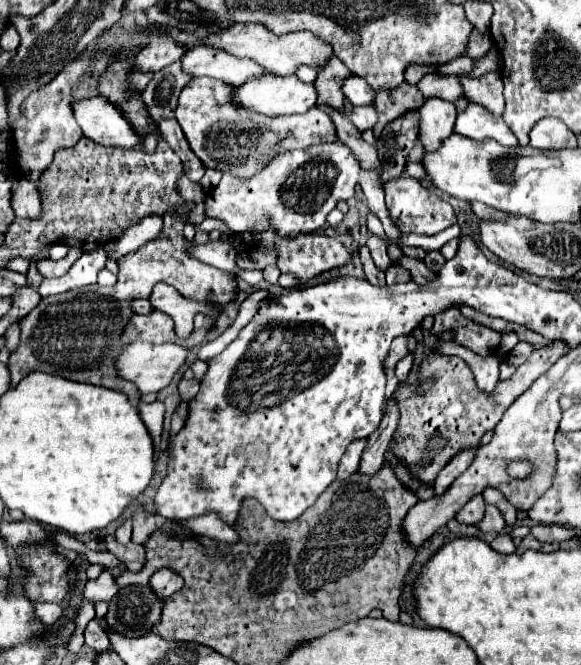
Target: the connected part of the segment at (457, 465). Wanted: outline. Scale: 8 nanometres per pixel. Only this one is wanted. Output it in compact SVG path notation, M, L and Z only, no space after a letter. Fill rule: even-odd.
M472 446L470 450L462 450L462 454L456 454L456 456L440 470L440 474L438 474L436 480L434 480L434 490L436 490L436 494L442 494L442 492L472 464L472 458L474 458L476 450L478 450L478 446Z

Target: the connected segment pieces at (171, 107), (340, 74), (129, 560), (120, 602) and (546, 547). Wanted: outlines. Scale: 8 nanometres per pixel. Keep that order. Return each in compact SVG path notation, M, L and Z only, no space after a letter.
M174 62L152 76L150 84L142 92L142 100L154 122L162 118L174 118L176 100L188 80L190 78L180 70L180 62Z
M332 56L328 60L328 66L324 66L324 70L318 70L318 78L314 82L318 92L318 102L342 110L344 94L340 88L344 78L348 78L348 68L340 62L340 58Z
M108 534L104 536L104 542L108 546L108 552L112 552L128 570L140 570L144 564L144 546L128 542L128 544L120 544L116 540L116 536Z
M150 584L120 588L116 598L110 600L104 618L108 632L124 634L128 638L144 636L154 624L158 624L162 606L162 598L158 598Z
M530 534L520 542L520 546L518 546L518 554L524 554L526 550L538 550L538 552L556 552L560 548L560 544L542 544L542 542L538 542L536 538L532 538Z

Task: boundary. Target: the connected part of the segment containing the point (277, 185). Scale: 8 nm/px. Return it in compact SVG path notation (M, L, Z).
M342 142L318 144L306 150L280 150L270 164L246 180L224 172L220 184L210 190L206 198L206 216L220 218L236 234L264 230L264 220L268 220L282 236L316 232L326 224L326 216L336 208L338 200L350 200L354 196L356 184L362 184L366 198L370 198L370 212L380 218L386 236L396 240L400 230L388 218L384 188L378 174L364 170L356 162L352 150Z

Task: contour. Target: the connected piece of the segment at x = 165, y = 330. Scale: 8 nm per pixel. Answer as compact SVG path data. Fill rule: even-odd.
M154 310L148 316L134 314L130 324L124 330L122 340L128 344L134 340L148 340L152 344L162 344L162 342L180 344L182 342L182 338L178 338L178 334L174 332L174 320L160 310Z

